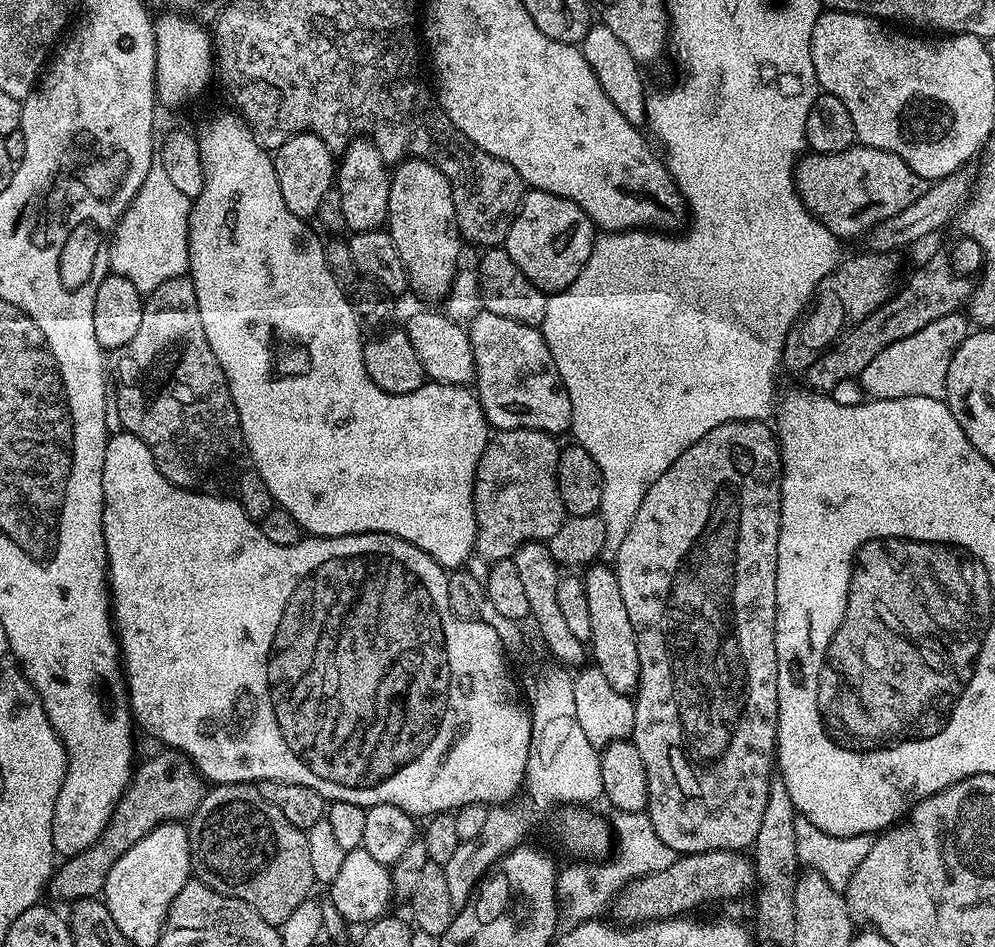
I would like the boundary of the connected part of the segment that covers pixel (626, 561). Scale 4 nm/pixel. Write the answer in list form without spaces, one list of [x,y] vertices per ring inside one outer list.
[[[731,420],[722,426],[714,426],[694,446],[690,446],[678,458],[674,458],[674,466],[658,478],[646,490],[646,498],[642,498],[642,506],[638,506],[638,514],[634,514],[634,522],[630,522],[630,530],[626,530],[626,538],[622,538],[622,546],[614,553],[614,571],[618,578],[618,590],[622,590],[622,602],[626,602],[626,614],[630,614],[630,626],[634,626],[634,638],[638,646],[638,662],[640,663],[640,686],[634,693],[636,705],[636,721],[631,734],[631,741],[636,745],[638,754],[642,754],[642,766],[646,766],[648,779],[648,806],[646,813],[658,837],[678,854],[689,852],[713,852],[719,848],[729,850],[744,850],[752,846],[762,826],[763,815],[766,812],[767,798],[770,794],[771,780],[774,775],[774,765],[778,760],[776,751],[776,731],[778,730],[778,654],[776,653],[776,563],[778,562],[778,534],[780,533],[780,446],[773,429],[762,420]]]

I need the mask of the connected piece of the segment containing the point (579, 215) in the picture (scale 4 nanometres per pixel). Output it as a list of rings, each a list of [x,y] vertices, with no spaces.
[[[528,190],[502,246],[510,258],[514,258],[514,266],[518,266],[534,286],[551,294],[564,291],[582,274],[582,266],[586,266],[590,258],[597,235],[591,218],[573,200],[553,192]]]

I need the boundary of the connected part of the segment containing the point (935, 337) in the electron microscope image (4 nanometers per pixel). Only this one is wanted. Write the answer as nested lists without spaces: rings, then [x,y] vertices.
[[[949,314],[940,317],[910,337],[886,346],[862,372],[860,381],[865,393],[878,400],[911,396],[943,397],[946,392],[944,383],[948,377],[952,356],[970,332],[969,321],[963,315],[961,316]]]

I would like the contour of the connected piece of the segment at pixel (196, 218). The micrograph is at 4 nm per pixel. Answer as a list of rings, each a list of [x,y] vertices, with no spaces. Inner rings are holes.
[[[239,115],[233,116],[216,116],[201,132],[198,132],[200,142],[200,157],[202,158],[202,166],[204,167],[204,185],[202,190],[191,201],[192,212],[188,215],[188,272],[194,282],[194,290],[198,294],[198,314],[202,314],[202,330],[206,330],[206,342],[210,342],[210,350],[214,350],[214,358],[218,358],[218,362],[222,366],[222,370],[226,374],[226,382],[230,386],[230,394],[234,398],[234,406],[240,415],[240,435],[242,437],[243,447],[248,447],[248,452],[252,455],[255,471],[260,473],[260,477],[266,482],[266,486],[270,486],[270,494],[273,501],[279,507],[285,508],[290,514],[294,514],[294,518],[298,518],[301,529],[305,533],[313,536],[353,536],[359,532],[385,532],[391,536],[402,538],[406,542],[410,542],[414,546],[418,546],[426,554],[430,554],[430,558],[434,558],[444,567],[445,570],[463,569],[468,563],[468,555],[473,555],[476,547],[476,511],[474,510],[474,478],[476,477],[476,467],[484,453],[484,447],[490,439],[490,425],[486,417],[484,417],[484,409],[480,407],[477,397],[474,395],[471,387],[462,384],[438,384],[435,382],[426,382],[418,390],[414,390],[410,394],[402,394],[401,396],[391,396],[388,392],[383,392],[378,386],[374,386],[374,382],[370,378],[370,374],[366,374],[366,362],[364,361],[364,345],[365,341],[360,340],[362,337],[362,329],[358,326],[358,322],[354,318],[354,310],[352,309],[352,301],[349,293],[344,293],[341,281],[334,278],[334,274],[326,266],[325,245],[320,242],[319,238],[308,229],[309,221],[302,216],[295,216],[290,210],[290,206],[286,206],[286,198],[282,198],[282,186],[278,186],[278,174],[276,173],[276,165],[273,157],[270,155],[269,149],[263,148],[260,141],[252,135],[247,123]]]

